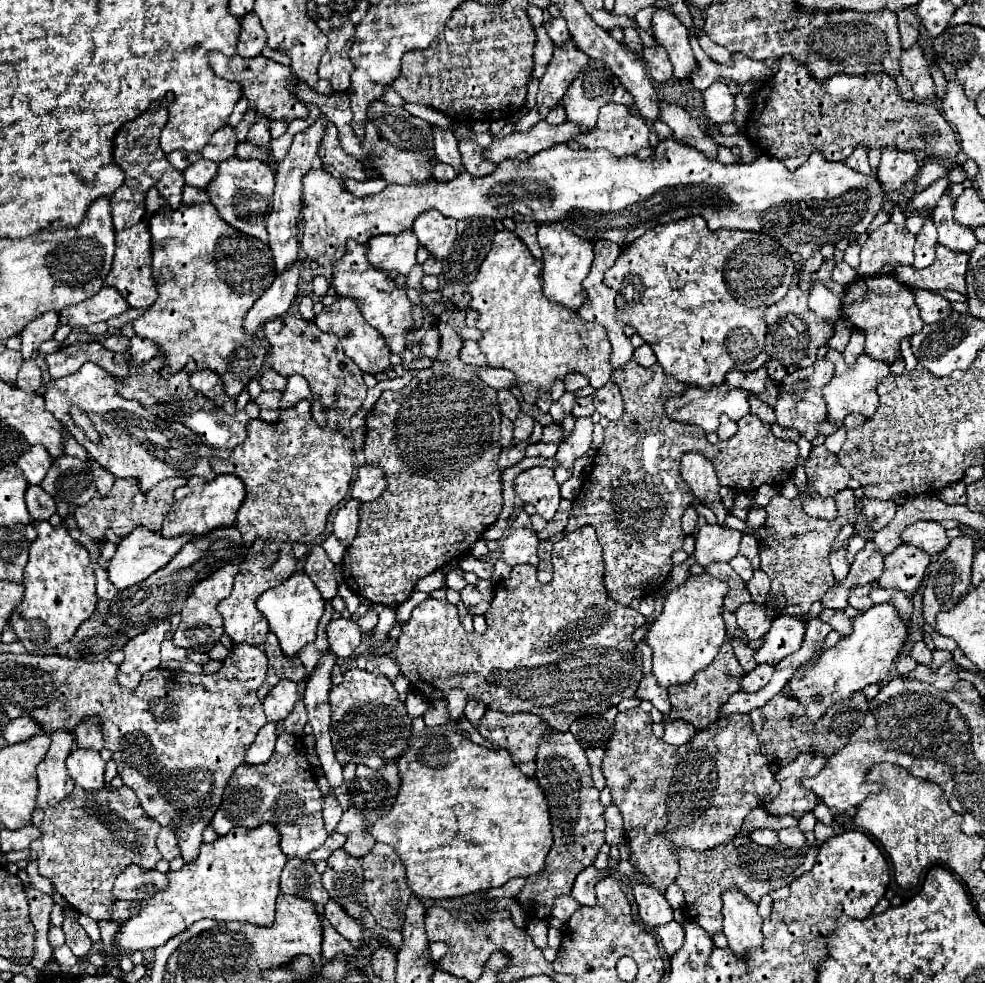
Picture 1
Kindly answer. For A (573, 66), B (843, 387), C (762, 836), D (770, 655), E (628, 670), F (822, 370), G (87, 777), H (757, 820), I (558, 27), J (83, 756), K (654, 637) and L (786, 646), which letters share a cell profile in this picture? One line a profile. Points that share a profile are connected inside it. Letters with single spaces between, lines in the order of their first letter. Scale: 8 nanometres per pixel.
A
B
C
D L
E
F
G J
H
I
K

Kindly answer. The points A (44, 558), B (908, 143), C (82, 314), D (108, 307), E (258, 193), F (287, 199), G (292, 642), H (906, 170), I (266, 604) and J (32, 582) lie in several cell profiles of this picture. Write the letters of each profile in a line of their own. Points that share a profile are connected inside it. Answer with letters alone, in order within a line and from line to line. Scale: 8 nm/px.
A J
B
C D
E
F
G I
H

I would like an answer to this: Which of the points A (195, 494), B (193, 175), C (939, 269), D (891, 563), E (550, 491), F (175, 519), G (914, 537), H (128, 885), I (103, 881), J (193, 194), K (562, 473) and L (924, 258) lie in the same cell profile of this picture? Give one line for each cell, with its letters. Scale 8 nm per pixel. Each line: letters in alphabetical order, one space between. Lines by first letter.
A F
B
C
D
E
G
H
I
J
K
L

